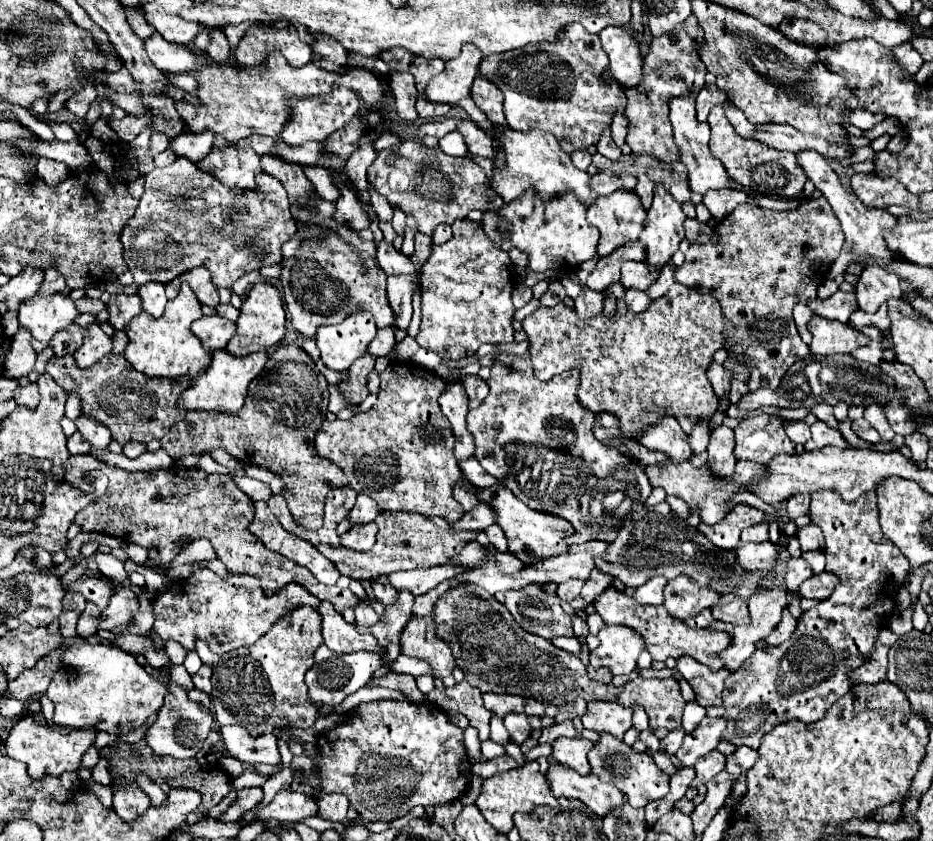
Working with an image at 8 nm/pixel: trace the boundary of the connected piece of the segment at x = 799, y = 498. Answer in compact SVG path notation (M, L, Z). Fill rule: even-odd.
M793 494L787 500L787 514L789 518L797 518L797 516L805 516L809 512L809 494Z

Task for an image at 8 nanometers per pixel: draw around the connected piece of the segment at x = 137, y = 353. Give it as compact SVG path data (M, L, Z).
M183 282L177 298L167 302L167 308L161 318L153 318L151 314L141 312L125 324L129 342L127 342L123 354L125 354L127 362L137 372L143 372L147 376L177 378L177 376L185 374L189 378L197 378L201 372L205 372L205 368L209 366L209 360L211 360L211 356L205 354L201 342L197 342L197 338L189 330L191 322L195 322L201 316L203 316L201 304L199 304L197 296L189 288L189 284Z

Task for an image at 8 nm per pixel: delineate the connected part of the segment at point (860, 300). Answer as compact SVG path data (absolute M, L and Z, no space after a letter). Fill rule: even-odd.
M867 266L861 272L859 284L855 286L857 304L861 310L873 314L889 298L901 298L901 284L895 274L881 270L881 266Z

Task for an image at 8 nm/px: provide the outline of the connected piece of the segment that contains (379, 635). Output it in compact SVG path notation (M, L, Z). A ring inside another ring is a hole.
M397 590L397 600L391 606L385 606L385 616L373 626L373 636L379 640L381 646L387 648L387 658L395 660L399 652L399 634L407 626L413 614L413 600L415 596L409 590Z

